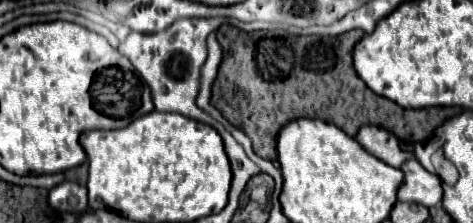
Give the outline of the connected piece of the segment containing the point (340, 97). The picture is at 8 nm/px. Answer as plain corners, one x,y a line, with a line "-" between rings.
228,30
222,34
222,46
224,46
224,60
218,70
218,78
212,88
212,102
222,114
228,118
228,122
240,130
244,130
254,144
254,152
262,158
276,160
276,136
278,130
282,130
290,120
294,118
320,118
328,124
338,126
348,136
356,136
356,130
366,124
376,124
392,134
396,134
398,140
404,140
406,144
416,144
424,138
428,138
438,126
442,126
448,118
456,116
456,108
422,108
422,110
410,110
402,108
396,102
374,94
362,78
356,74
352,64
352,50
354,46
364,38
362,30
352,30
348,34
336,36
334,40
330,36
310,36
310,60
308,60
308,38
304,36
292,36
286,34
286,30
260,30
260,32
240,32
240,30

